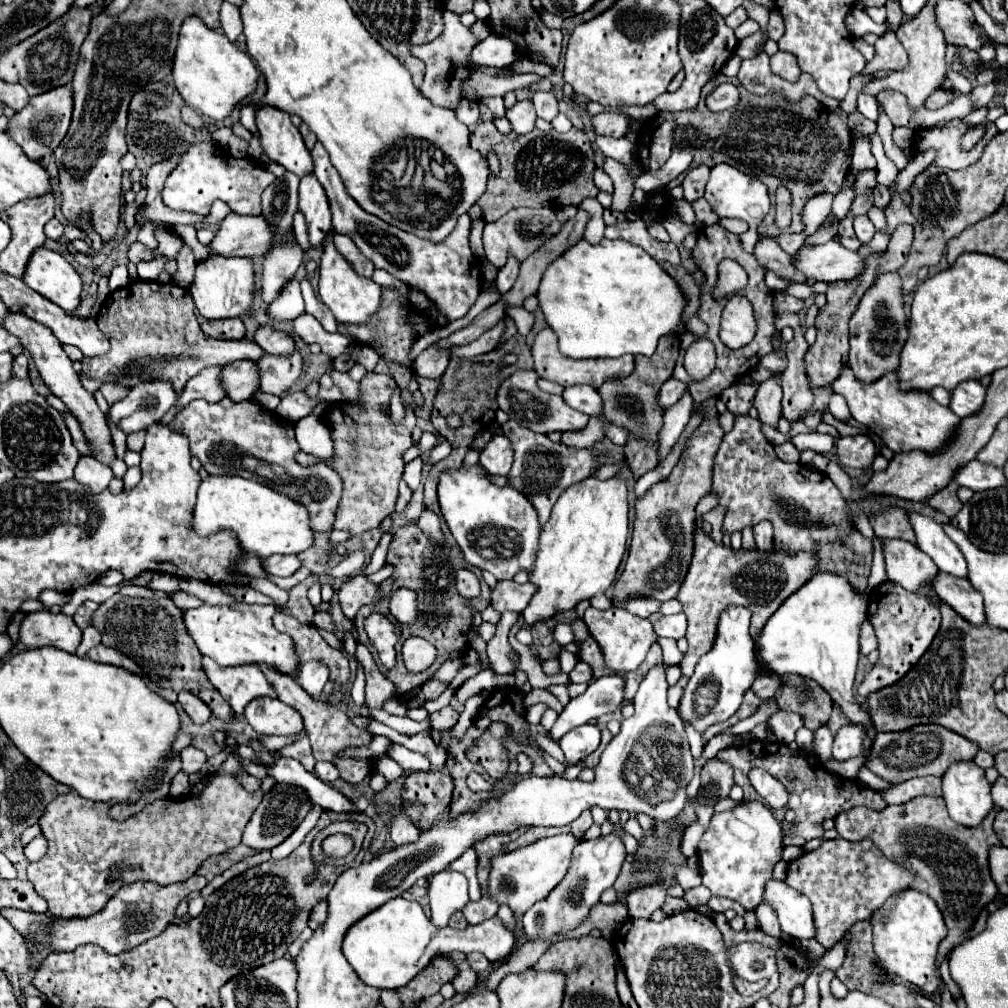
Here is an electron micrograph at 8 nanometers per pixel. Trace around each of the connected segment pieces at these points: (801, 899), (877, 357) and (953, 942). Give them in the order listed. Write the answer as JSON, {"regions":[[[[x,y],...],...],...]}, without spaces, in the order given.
{"regions":[[[[771,878],[765,882],[763,892],[763,904],[773,906],[781,930],[793,938],[813,938],[813,914],[811,904],[805,896],[801,896],[797,890],[789,888],[785,882]]],[[[883,272],[875,280],[875,284],[863,294],[857,310],[851,316],[849,322],[849,338],[851,338],[851,350],[849,350],[849,364],[859,380],[877,380],[885,372],[895,370],[901,360],[901,350],[909,338],[907,328],[907,314],[903,304],[903,288],[901,288],[901,276],[899,272]]],[[[919,796],[883,810],[853,808],[837,816],[835,828],[845,840],[871,838],[889,860],[905,860],[915,870],[917,880],[911,886],[935,900],[947,926],[947,938],[939,944],[937,952],[937,968],[949,950],[967,938],[979,912],[997,898],[997,888],[987,866],[989,846],[999,844],[995,832],[945,832],[945,820],[939,820],[939,798],[935,796]]]]}

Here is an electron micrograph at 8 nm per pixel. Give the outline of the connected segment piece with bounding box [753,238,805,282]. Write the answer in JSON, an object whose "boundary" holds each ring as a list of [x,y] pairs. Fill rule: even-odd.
{"boundary":[[[761,238],[755,244],[753,256],[757,258],[757,262],[765,268],[765,270],[773,270],[777,276],[781,276],[783,280],[789,282],[805,282],[805,276],[799,276],[799,272],[793,268],[791,256],[785,254],[779,244],[771,238]]]}

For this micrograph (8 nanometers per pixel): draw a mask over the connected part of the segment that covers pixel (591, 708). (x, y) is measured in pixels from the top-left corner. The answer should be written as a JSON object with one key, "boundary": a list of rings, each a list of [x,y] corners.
{"boundary":[[[617,674],[591,680],[589,688],[581,696],[569,700],[569,704],[563,708],[555,726],[551,728],[551,738],[559,740],[565,732],[619,708],[623,702],[623,688],[623,678]]]}

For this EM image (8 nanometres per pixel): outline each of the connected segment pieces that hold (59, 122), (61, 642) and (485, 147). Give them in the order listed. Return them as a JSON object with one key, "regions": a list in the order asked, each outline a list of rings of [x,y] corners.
{"regions":[[[[69,84],[65,88],[53,88],[45,94],[33,96],[29,104],[9,120],[5,132],[23,148],[29,160],[39,162],[43,156],[51,154],[65,138],[65,132],[71,122],[71,110],[73,110],[73,98]]],[[[39,610],[27,614],[19,636],[27,648],[55,646],[71,654],[81,644],[81,630],[73,618],[55,610]]],[[[483,122],[471,134],[471,148],[487,156],[493,152],[501,162],[501,172],[489,176],[487,192],[477,200],[485,222],[495,222],[513,208],[561,208],[579,206],[583,198],[597,196],[597,186],[593,184],[593,148],[583,130],[573,128],[567,134],[533,130],[527,134],[501,134],[493,122]]]]}

